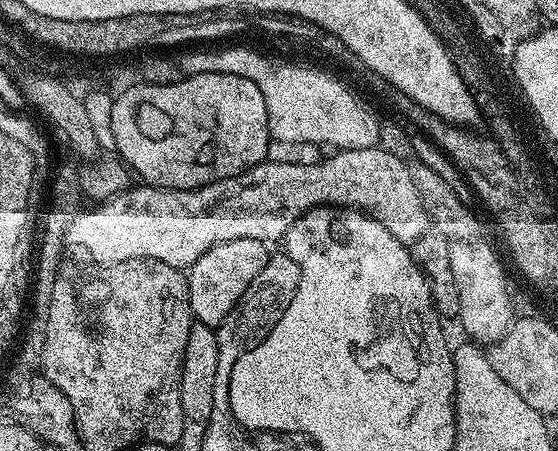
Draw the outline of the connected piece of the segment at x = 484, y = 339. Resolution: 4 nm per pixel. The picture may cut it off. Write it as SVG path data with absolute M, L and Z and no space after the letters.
M455 242L451 244L453 282L457 282L459 314L457 323L468 332L470 339L480 346L496 344L513 323L511 292L499 256L487 244Z

